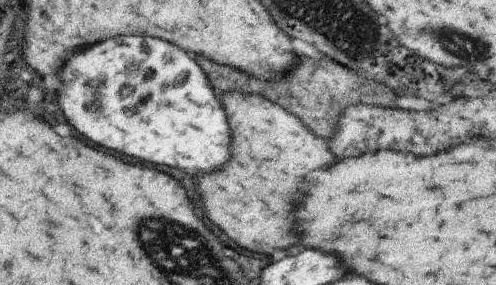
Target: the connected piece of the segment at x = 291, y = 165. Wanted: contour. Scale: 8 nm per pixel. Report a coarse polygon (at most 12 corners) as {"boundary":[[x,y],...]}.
{"boundary":[[217,93],[232,158],[196,180],[208,220],[256,254],[298,242],[292,194],[332,164],[259,94]]}

